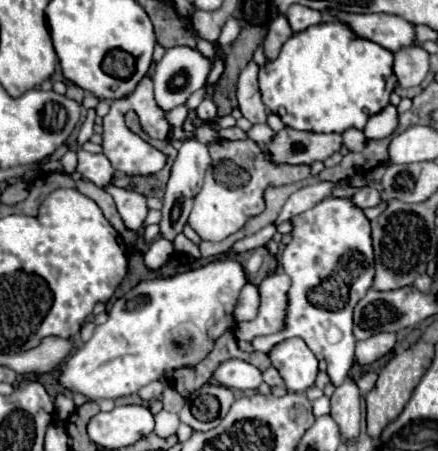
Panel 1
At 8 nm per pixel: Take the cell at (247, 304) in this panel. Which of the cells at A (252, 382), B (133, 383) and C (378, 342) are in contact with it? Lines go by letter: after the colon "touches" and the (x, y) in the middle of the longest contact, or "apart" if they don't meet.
A: apart
B: touches (236, 302)
C: apart

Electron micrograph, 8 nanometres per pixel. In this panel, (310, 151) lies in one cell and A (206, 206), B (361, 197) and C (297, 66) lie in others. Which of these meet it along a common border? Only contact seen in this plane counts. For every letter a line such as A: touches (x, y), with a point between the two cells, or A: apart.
A: touches (282, 163)
B: apart
C: touches (313, 131)

